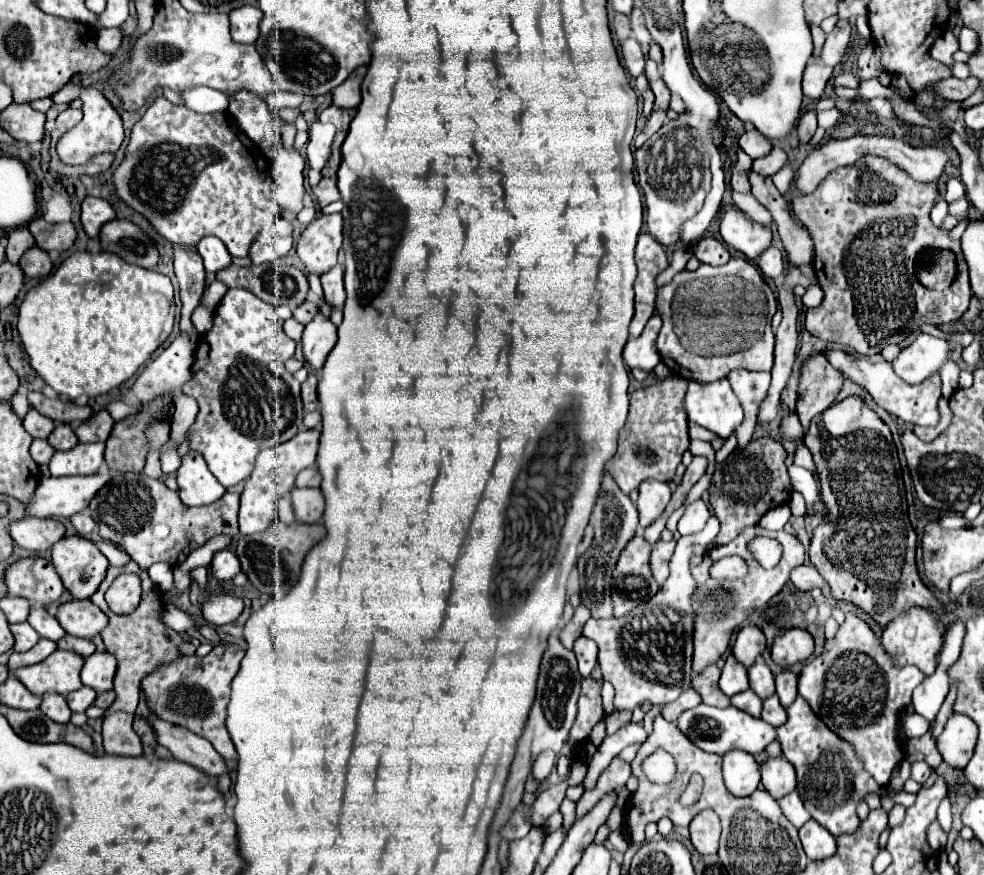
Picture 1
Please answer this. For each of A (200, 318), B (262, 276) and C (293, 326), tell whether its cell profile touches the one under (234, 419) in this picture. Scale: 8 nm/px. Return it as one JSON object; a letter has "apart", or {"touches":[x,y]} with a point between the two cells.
{"A":{"touches":[211,325]},"B":{"touches":[254,295]},"C":{"touches":[288,335]}}

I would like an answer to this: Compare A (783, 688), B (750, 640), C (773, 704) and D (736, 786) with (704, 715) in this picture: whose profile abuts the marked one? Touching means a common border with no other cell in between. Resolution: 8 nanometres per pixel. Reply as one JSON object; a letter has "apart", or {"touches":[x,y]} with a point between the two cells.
{"A":"apart","B":"apart","C":{"touches":[767,722]},"D":{"touches":[739,749]}}

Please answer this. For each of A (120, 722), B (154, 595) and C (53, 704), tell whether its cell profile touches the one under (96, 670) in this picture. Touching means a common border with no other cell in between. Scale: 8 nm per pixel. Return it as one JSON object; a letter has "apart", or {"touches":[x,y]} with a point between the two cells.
{"A":"apart","B":{"touches":[116,668]},"C":"apart"}

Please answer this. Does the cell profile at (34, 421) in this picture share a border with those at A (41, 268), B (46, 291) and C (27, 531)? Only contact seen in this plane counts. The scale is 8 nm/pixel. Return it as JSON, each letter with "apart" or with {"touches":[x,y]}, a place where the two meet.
{"A":"apart","B":"apart","C":"apart"}

